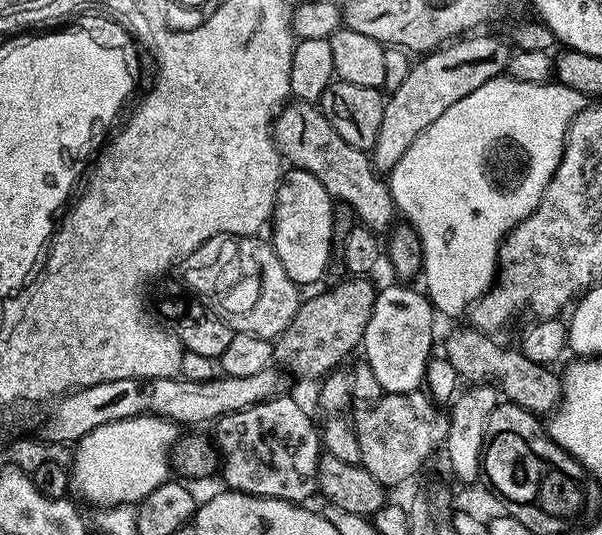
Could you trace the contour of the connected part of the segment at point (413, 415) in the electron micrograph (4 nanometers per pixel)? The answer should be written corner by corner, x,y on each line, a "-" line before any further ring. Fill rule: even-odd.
426,391
389,392
375,403
360,407
353,416
357,442
361,442
361,463
373,478
390,490
401,482
414,480
435,447
447,439
446,411
438,412
436,401

